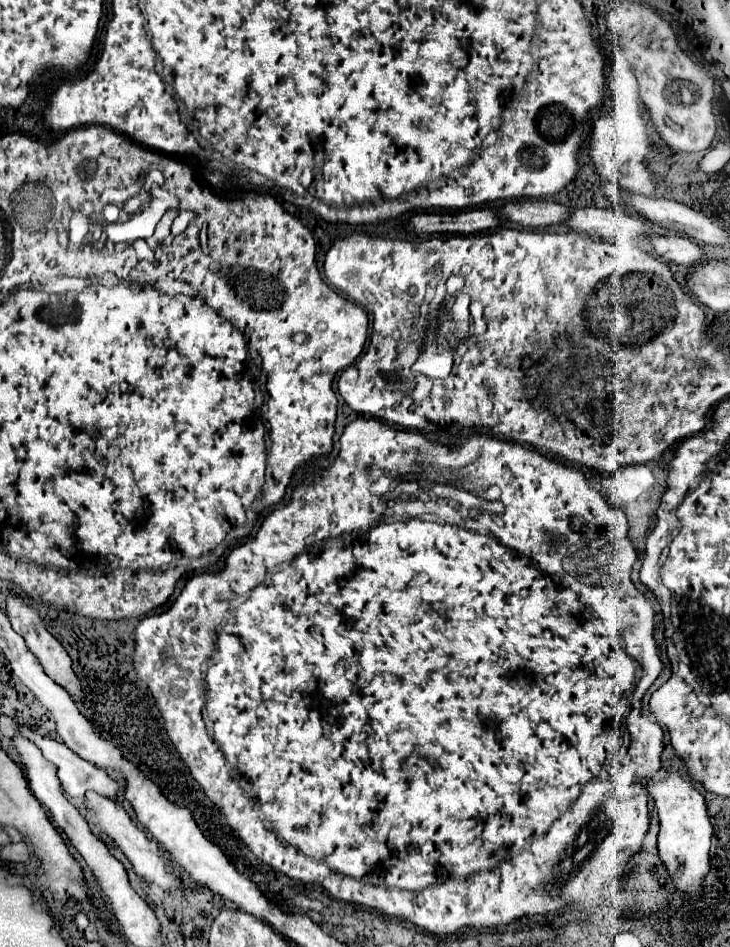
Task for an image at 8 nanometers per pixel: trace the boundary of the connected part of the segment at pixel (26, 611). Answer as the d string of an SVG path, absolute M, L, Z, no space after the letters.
M12 593L6 597L6 603L8 603L8 609L6 609L6 611L8 611L8 619L10 619L10 623L12 623L12 629L14 629L18 635L24 637L28 649L36 655L36 659L40 661L40 665L46 669L46 675L48 675L54 683L58 683L60 687L64 687L72 697L82 697L82 683L80 683L80 679L76 677L76 673L72 671L72 661L70 661L68 653L64 651L64 647L60 645L60 641L58 641L54 635L50 635L50 633L46 631L46 627L44 627L42 619L38 617L38 613L36 613L32 607L28 607L18 595L12 595Z

